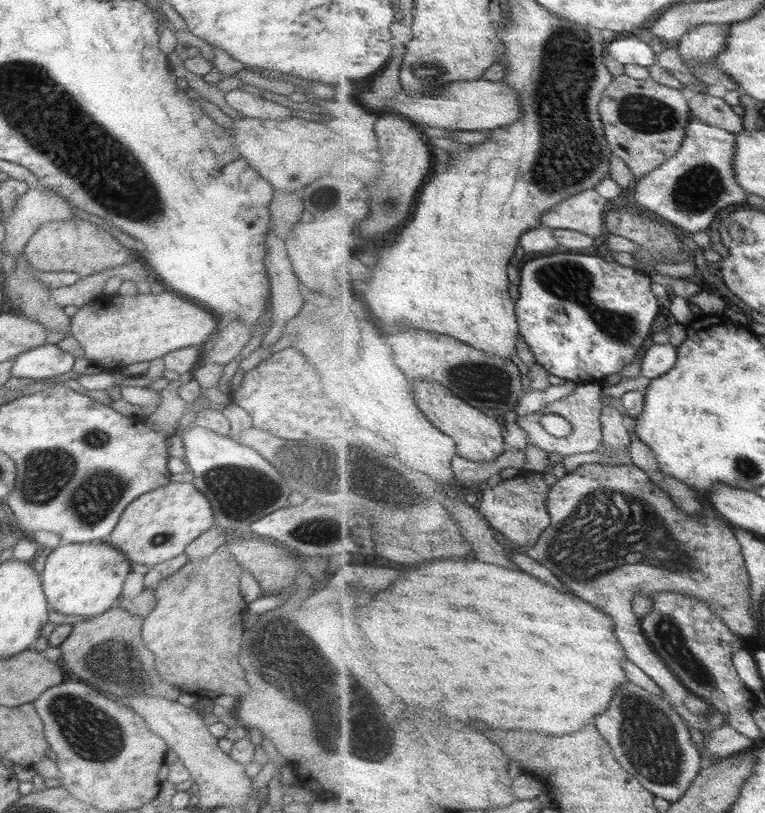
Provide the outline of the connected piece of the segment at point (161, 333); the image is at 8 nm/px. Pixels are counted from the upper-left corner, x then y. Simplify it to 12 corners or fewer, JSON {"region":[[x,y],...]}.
{"region":[[176,292],[100,294],[70,334],[102,368],[204,345],[209,308]]}

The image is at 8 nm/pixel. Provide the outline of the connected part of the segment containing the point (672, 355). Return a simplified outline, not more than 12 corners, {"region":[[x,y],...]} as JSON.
{"region":[[654,344],[642,363],[643,375],[662,378],[676,368],[678,347]]}

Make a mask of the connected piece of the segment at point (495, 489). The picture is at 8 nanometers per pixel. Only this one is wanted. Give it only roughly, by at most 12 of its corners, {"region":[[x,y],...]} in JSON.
{"region":[[543,473],[484,487],[480,511],[520,550],[552,524]]}

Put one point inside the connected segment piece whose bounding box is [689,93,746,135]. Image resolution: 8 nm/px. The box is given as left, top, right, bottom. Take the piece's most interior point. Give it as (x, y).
(711, 109)

